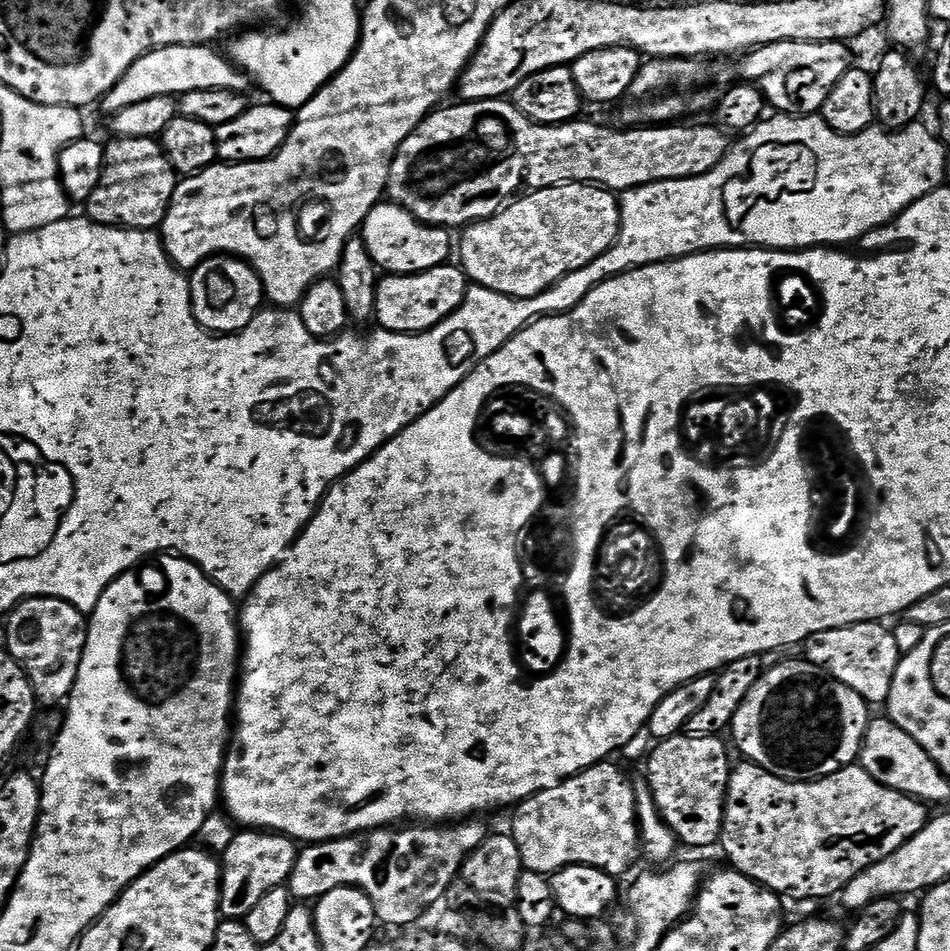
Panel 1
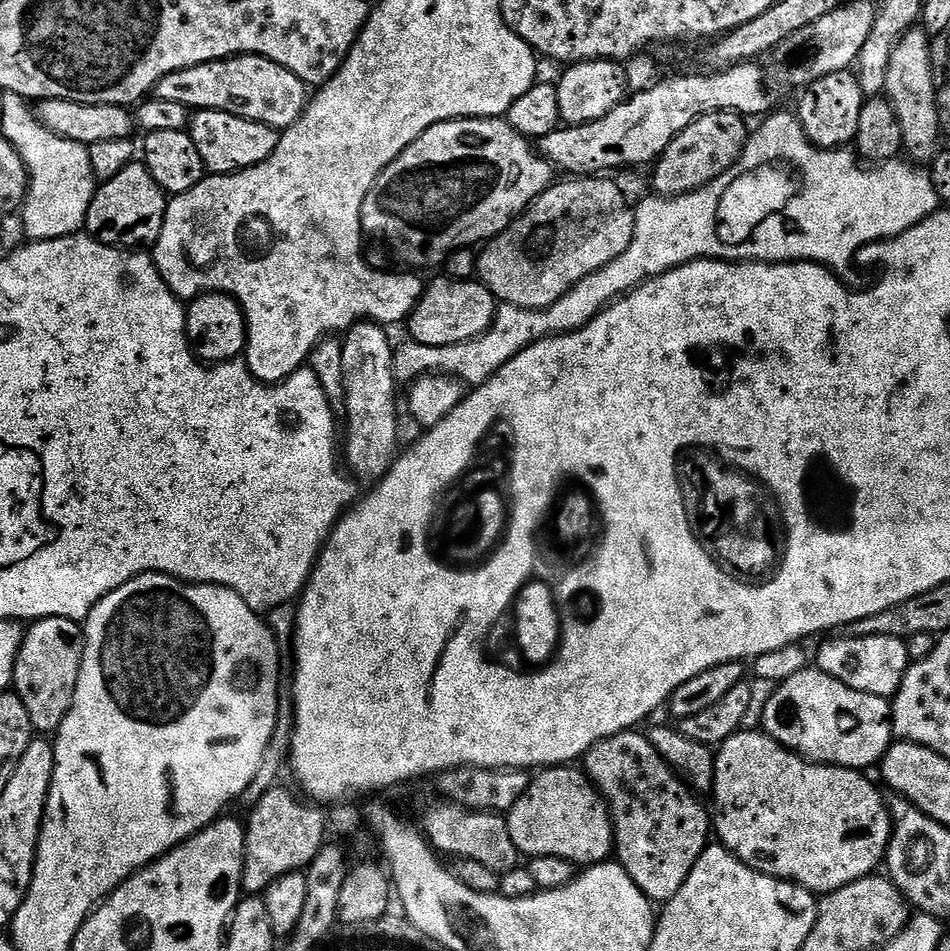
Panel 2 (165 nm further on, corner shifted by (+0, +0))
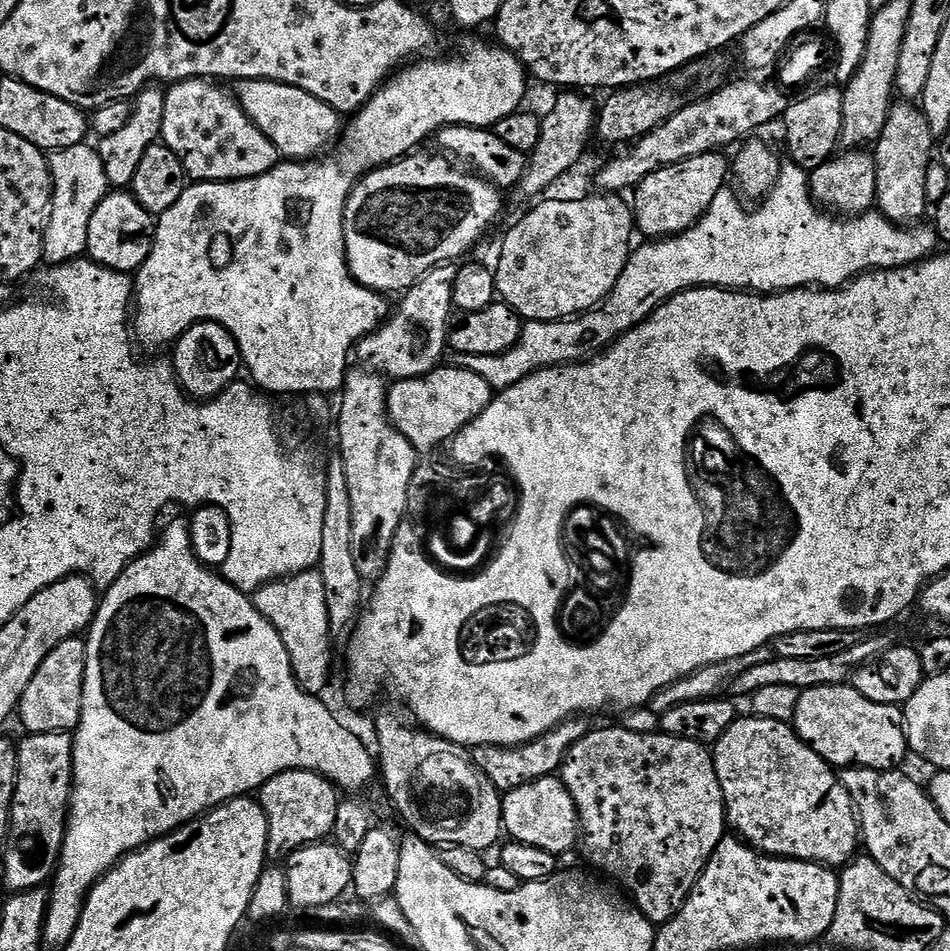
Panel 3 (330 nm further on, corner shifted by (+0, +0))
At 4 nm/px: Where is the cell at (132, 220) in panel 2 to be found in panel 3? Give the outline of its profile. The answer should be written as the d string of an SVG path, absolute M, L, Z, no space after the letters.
M109 191L108 195L102 198L102 202L98 202L98 210L94 210L94 214L90 218L87 259L92 260L96 264L106 266L115 272L135 273L144 265L146 258L150 254L150 250L154 246L157 223L157 217L151 216L142 206L142 202L138 202L138 198L132 196L131 191Z

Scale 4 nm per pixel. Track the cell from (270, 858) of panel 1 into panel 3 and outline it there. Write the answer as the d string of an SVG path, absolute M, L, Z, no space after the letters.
M297 768L270 778L270 782L259 788L258 799L266 814L268 854L276 862L287 861L290 853L331 837L341 801L335 784L317 772L303 772Z

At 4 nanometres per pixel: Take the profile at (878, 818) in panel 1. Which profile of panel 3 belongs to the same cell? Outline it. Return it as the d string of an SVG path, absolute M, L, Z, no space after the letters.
M753 714L741 715L732 723L730 730L722 734L722 738L711 749L711 754L714 770L718 774L718 786L722 786L727 827L753 848L769 856L809 860L829 866L843 866L857 855L862 844L860 822L856 818L856 808L850 794L838 783L833 765L827 764L796 733L791 723L772 721Z

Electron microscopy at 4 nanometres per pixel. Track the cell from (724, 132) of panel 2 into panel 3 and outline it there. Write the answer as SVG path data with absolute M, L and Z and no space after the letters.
M717 150L674 162L657 172L651 172L634 189L634 224L644 238L667 238L690 230L710 210L710 202L725 191L730 180L730 160Z

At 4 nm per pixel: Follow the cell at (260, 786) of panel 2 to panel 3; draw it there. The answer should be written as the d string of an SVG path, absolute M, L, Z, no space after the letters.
M300 572L268 583L253 593L252 601L255 608L278 630L279 637L290 654L291 666L300 688L312 695L323 695L323 690L328 684L333 653L326 592L320 572Z

